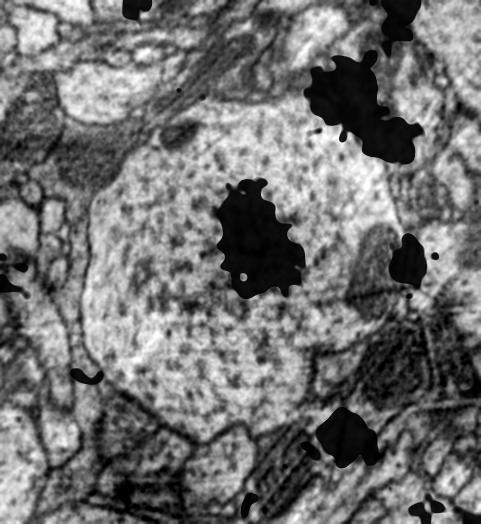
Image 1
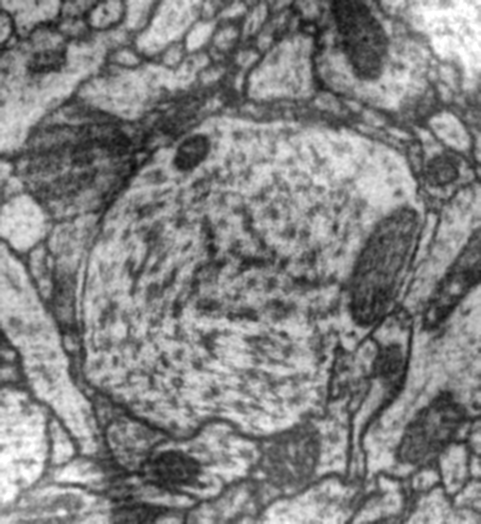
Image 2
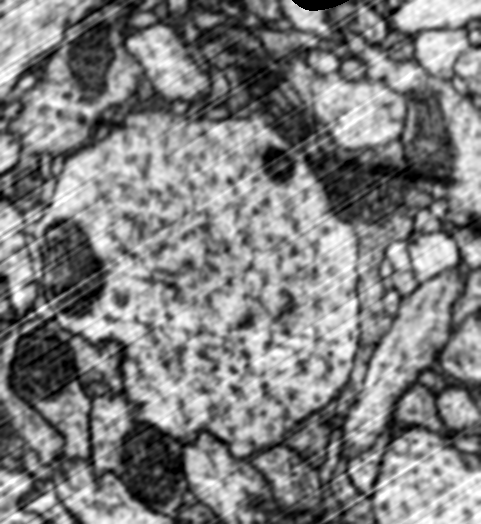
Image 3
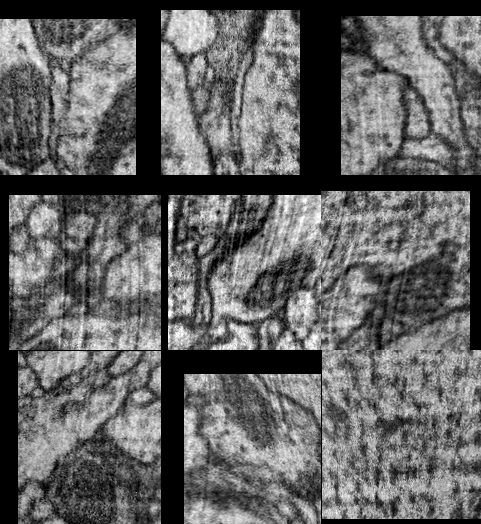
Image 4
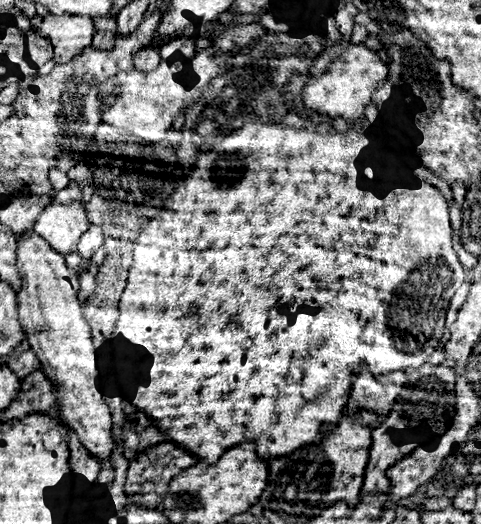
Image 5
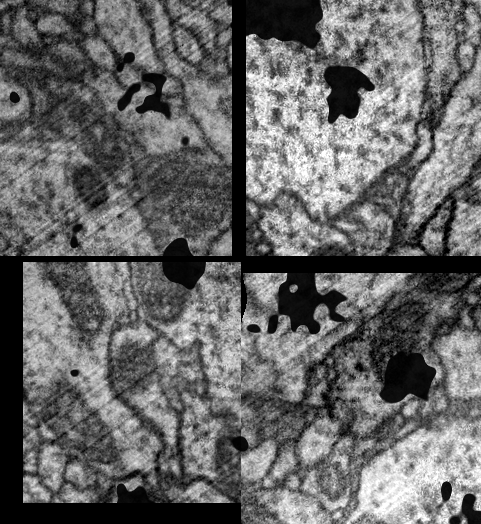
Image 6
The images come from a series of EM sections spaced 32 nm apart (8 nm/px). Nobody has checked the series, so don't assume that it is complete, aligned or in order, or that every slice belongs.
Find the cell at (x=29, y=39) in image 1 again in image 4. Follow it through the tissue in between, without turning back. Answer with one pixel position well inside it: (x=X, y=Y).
(x=53, y=363)

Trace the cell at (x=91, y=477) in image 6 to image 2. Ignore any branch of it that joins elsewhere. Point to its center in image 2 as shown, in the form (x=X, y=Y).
(x=423, y=480)

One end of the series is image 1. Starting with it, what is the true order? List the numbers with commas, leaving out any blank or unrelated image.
1, 3, 5, 6, 2, 4

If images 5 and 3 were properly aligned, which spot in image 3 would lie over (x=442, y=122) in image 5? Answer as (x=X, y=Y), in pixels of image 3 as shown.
(x=67, y=87)

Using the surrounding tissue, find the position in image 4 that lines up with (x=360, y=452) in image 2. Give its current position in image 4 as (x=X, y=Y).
(x=207, y=296)

